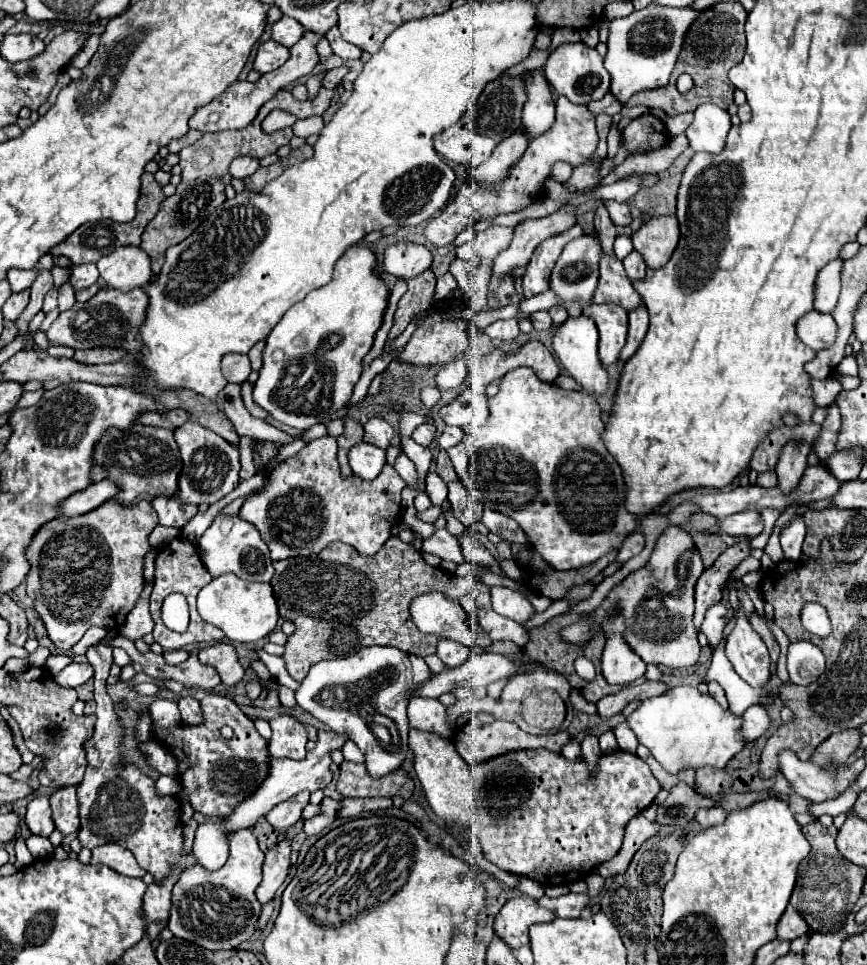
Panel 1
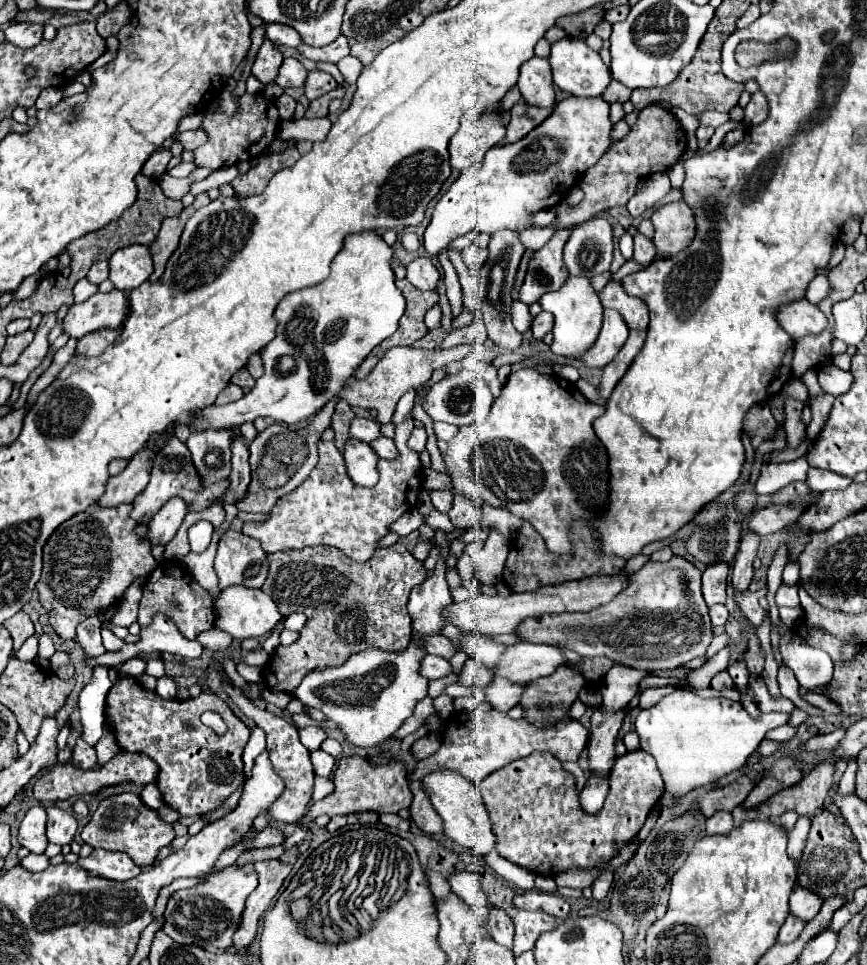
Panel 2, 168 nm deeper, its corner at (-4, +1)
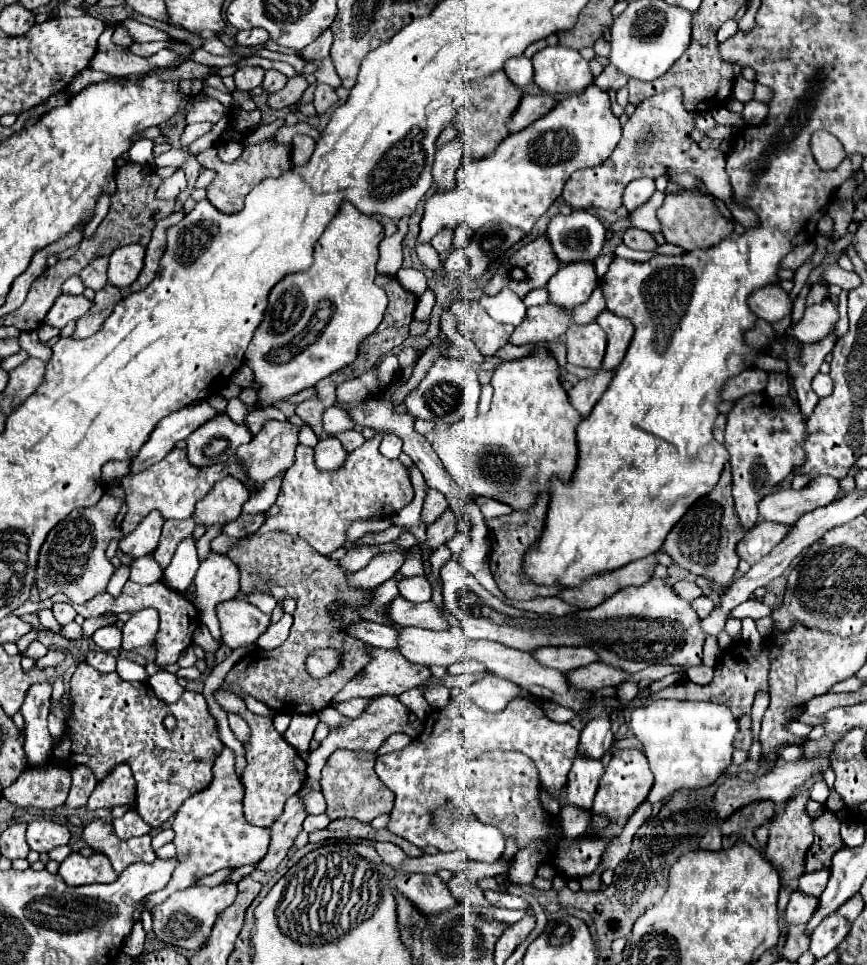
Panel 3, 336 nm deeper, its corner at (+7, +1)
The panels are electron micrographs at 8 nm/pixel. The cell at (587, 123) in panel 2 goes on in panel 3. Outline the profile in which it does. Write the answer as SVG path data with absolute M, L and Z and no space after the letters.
M591 84L585 92L579 96L573 94L567 100L561 100L547 116L539 118L531 126L527 126L521 132L515 132L507 136L507 144L499 144L499 150L495 150L493 156L465 162L455 174L455 186L449 192L433 194L425 202L425 214L421 220L421 234L419 242L429 242L439 230L443 228L457 228L459 224L467 222L473 230L481 228L487 222L507 222L511 226L523 228L525 232L531 230L531 226L549 210L549 206L561 196L565 182L575 170L581 168L593 168L607 160L617 146L621 138L621 124L619 118L611 112L611 100L609 94L595 84Z

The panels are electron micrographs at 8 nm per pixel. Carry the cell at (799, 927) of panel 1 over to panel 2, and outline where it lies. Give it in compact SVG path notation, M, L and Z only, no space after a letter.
M796 888L790 896L790 914L806 924L816 918L820 908L822 900L818 900L818 896L810 896L810 892L800 892L800 888Z

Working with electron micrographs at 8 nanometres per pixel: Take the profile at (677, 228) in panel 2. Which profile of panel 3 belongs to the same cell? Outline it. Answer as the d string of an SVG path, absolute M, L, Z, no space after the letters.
M679 190L667 194L657 216L663 226L663 236L667 238L667 242L677 244L687 252L695 248L711 248L713 244L719 244L723 236L729 236L733 232L731 218L723 216L713 198L703 190Z

